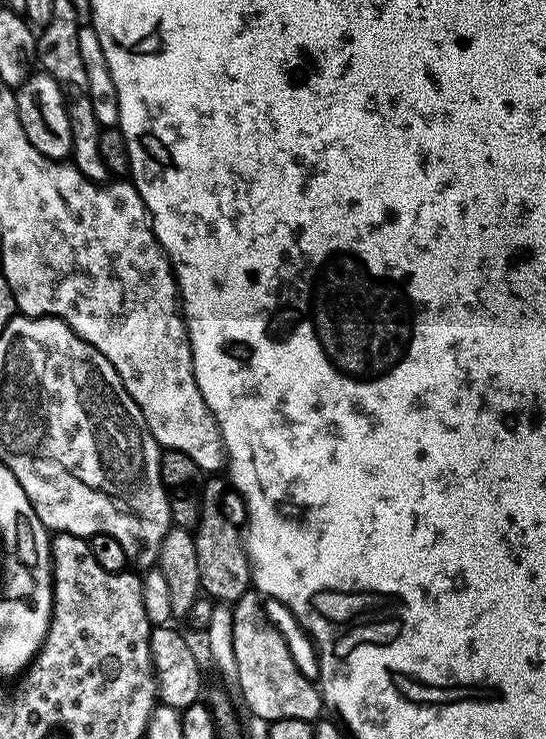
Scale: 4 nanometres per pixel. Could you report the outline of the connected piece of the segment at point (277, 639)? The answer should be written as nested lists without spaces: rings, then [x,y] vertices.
[[[249,590],[231,605],[234,614],[235,687],[240,687],[244,704],[263,722],[298,718],[315,722],[322,716],[320,689],[296,665],[284,636],[268,621],[265,601],[259,592]]]

